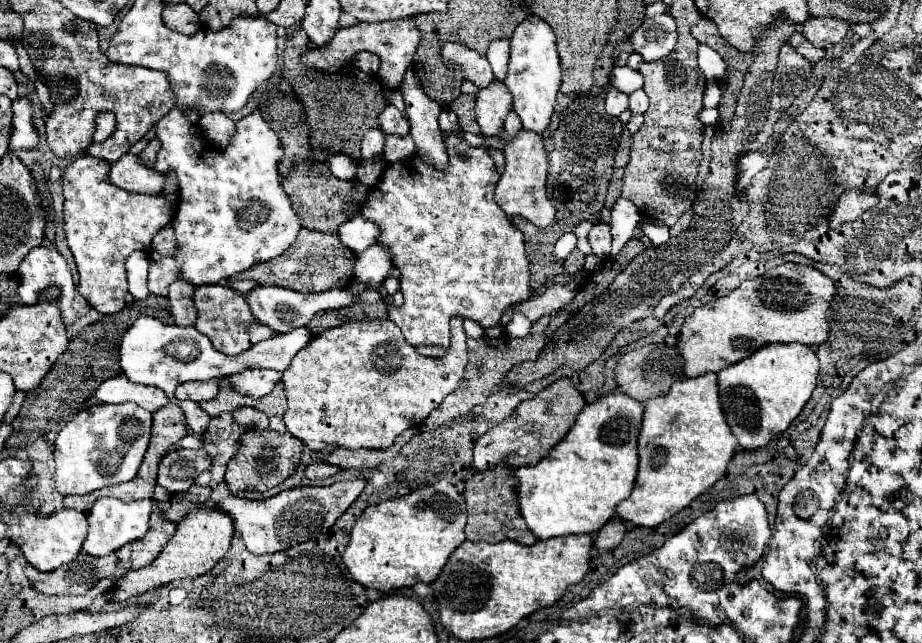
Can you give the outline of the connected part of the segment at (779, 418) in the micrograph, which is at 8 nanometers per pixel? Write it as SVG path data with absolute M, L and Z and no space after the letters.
M770 343L750 357L718 371L720 405L742 449L764 447L772 437L788 429L810 399L818 371L814 349L802 343Z

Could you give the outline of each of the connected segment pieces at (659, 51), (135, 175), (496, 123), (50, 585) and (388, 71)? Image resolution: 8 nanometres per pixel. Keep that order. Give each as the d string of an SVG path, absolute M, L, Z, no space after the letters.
M664 13L654 19L643 21L630 36L634 51L644 57L644 61L658 61L666 57L676 45L676 23L672 15Z
M126 153L110 165L110 183L132 193L158 195L164 193L166 175L142 165L136 155Z
M492 81L488 87L480 89L476 95L476 123L480 125L480 135L484 135L484 137L498 135L510 109L512 109L512 95L502 81Z
M84 551L68 565L54 571L42 573L34 567L26 567L24 573L32 587L44 595L82 595L92 589L100 579L110 577L116 571L118 555L116 551L104 557L86 555Z
M396 19L396 21L386 21L386 23L358 23L354 27L346 27L346 29L338 29L334 39L322 47L322 49L310 49L304 53L302 63L306 67L314 67L314 69L322 69L322 71L338 71L342 67L342 63L348 63L356 53L360 51L370 51L376 53L382 59L380 71L378 75L386 81L388 87L398 87L402 81L404 71L412 65L412 55L418 47L420 41L420 31L412 19Z

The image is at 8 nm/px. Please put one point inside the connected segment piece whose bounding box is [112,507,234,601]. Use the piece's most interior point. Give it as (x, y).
(203, 537)

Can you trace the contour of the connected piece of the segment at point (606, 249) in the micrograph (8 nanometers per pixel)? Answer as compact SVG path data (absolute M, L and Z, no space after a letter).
M596 223L590 233L588 233L588 241L592 247L592 253L600 259L606 259L610 255L610 225L606 223Z

